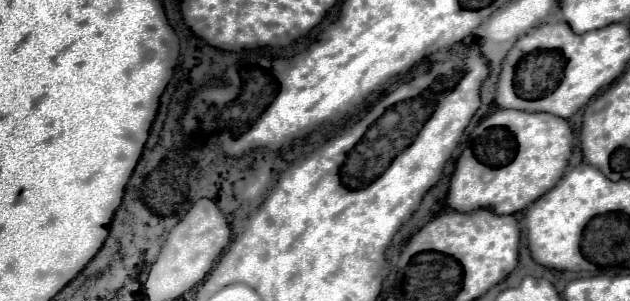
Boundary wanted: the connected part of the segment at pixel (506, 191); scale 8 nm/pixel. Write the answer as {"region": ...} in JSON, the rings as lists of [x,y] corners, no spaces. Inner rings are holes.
{"region":[[[496,110],[494,114],[480,120],[480,124],[472,132],[470,152],[464,152],[450,180],[446,204],[456,212],[474,212],[480,208],[488,208],[494,214],[516,214],[524,210],[530,202],[538,200],[546,190],[550,190],[558,178],[564,174],[568,158],[572,154],[572,128],[568,120],[544,114],[544,112],[520,112],[520,110]]]}

